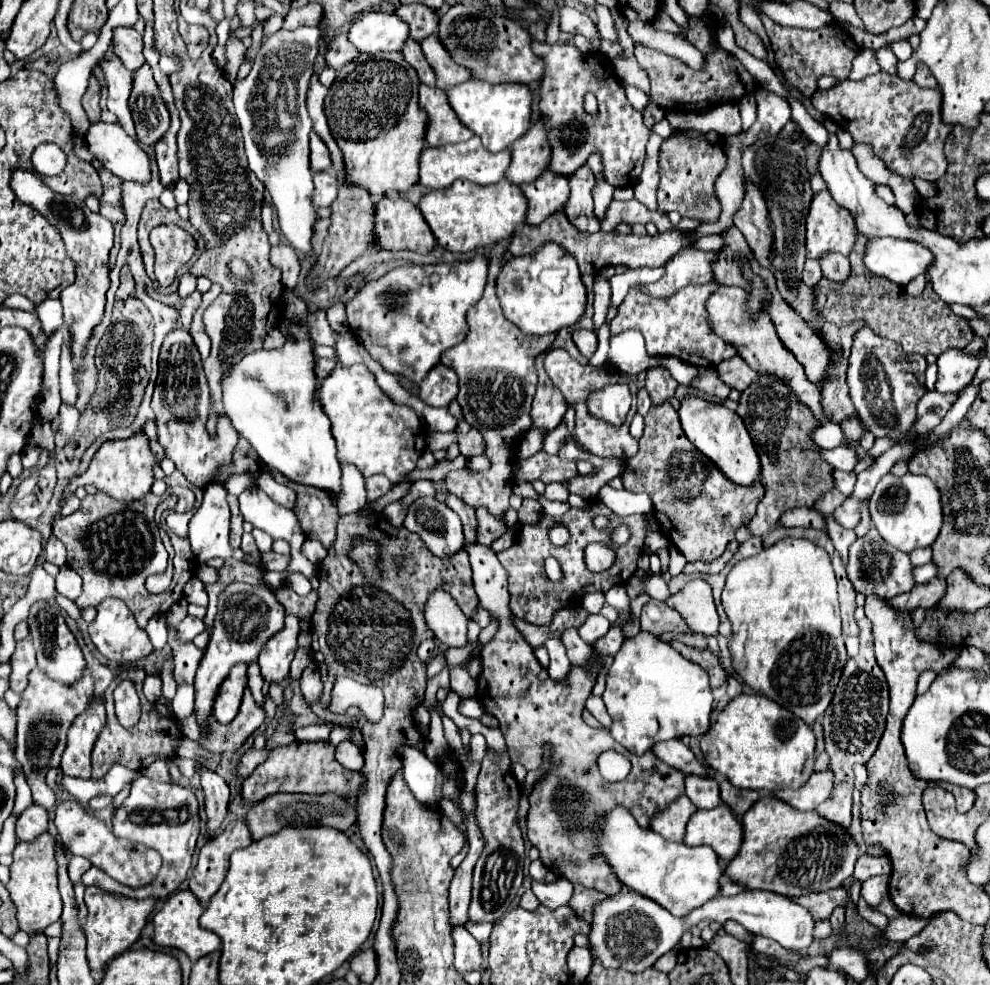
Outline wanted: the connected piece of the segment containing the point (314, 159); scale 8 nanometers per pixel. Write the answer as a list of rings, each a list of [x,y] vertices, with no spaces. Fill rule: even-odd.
[[[311,132],[309,138],[311,138],[311,142],[309,142],[309,148],[311,148],[311,156],[309,156],[309,160],[311,160],[311,170],[313,170],[313,172],[327,170],[327,168],[331,166],[331,156],[329,156],[327,146],[323,144],[323,140],[321,140],[315,132]]]

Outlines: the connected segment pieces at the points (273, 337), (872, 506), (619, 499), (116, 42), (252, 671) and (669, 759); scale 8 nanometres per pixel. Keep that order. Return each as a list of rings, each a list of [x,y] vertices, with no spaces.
[[[275,328],[275,330],[271,330],[271,332],[267,334],[267,338],[265,338],[265,342],[263,342],[263,348],[271,350],[271,348],[281,348],[281,346],[283,346],[283,334]]]
[[[907,472],[905,476],[883,476],[875,488],[875,494],[869,500],[869,512],[875,528],[885,538],[885,542],[907,554],[915,548],[931,546],[943,526],[943,506],[939,488],[931,478],[911,472]]]
[[[601,486],[601,490],[597,492],[597,498],[615,514],[619,516],[627,516],[627,514],[643,514],[643,512],[651,512],[651,498],[647,498],[647,494],[631,494],[627,490],[613,490],[611,486]]]
[[[119,26],[113,30],[113,52],[131,71],[146,63],[143,55],[143,36],[129,26]]]
[[[249,662],[249,664],[247,664],[247,684],[249,684],[251,692],[253,692],[255,702],[257,702],[259,706],[263,706],[263,702],[265,702],[265,698],[263,698],[263,694],[261,694],[263,678],[261,678],[261,674],[259,674],[259,664],[257,664],[257,662]]]
[[[681,740],[659,742],[659,744],[653,746],[653,752],[655,752],[655,756],[657,756],[661,762],[665,762],[665,764],[669,764],[669,766],[685,772],[685,774],[709,776],[709,768],[703,766],[703,764],[695,758],[695,754],[689,750],[689,746],[685,746]]]

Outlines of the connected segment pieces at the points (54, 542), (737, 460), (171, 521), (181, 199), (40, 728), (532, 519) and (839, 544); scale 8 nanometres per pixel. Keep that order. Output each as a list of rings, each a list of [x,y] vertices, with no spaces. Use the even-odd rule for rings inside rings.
[[[51,536],[47,546],[45,546],[45,560],[55,564],[55,566],[63,566],[65,564],[65,546],[55,536]]]
[[[689,396],[683,400],[679,408],[679,418],[685,436],[723,472],[727,480],[739,486],[753,486],[761,482],[761,462],[759,462],[757,448],[737,412],[721,404]]]
[[[195,503],[192,511],[185,513],[172,512],[166,518],[166,524],[170,530],[175,532],[177,536],[188,537],[188,523],[192,518],[194,511],[201,505],[201,503]]]
[[[179,179],[174,184],[173,194],[177,204],[187,204],[190,196],[190,189],[190,185],[184,179]]]
[[[35,668],[29,674],[29,686],[23,690],[21,702],[17,706],[17,748],[15,748],[15,756],[25,770],[27,784],[33,792],[33,798],[37,798],[37,804],[41,804],[47,810],[55,804],[55,794],[45,784],[45,774],[49,772],[49,768],[59,766],[61,754],[67,746],[67,732],[69,732],[73,720],[89,708],[93,696],[95,696],[93,678],[91,678],[87,668],[83,670],[81,678],[71,686],[49,678],[39,668]]]
[[[525,498],[521,508],[519,508],[519,522],[525,522],[525,524],[535,524],[539,518],[541,518],[543,510],[541,510],[541,504],[537,500],[531,500],[531,498]]]
[[[833,515],[826,516],[827,533],[831,538],[833,545],[842,558],[842,563],[846,567],[848,562],[848,549],[852,542],[857,539],[854,530],[845,529],[839,525]]]

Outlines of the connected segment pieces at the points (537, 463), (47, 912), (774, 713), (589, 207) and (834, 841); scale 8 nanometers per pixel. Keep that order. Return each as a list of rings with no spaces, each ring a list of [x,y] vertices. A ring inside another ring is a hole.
[[[537,452],[535,456],[531,456],[527,460],[519,460],[513,468],[513,476],[517,480],[525,480],[525,482],[541,480],[543,484],[567,482],[569,478],[573,478],[577,474],[575,462],[561,460],[559,456],[549,456],[545,452]]]
[[[47,832],[41,834],[37,842],[17,842],[11,864],[11,880],[5,884],[9,898],[17,910],[17,922],[29,936],[43,932],[49,924],[61,918],[61,896],[57,890],[57,866],[55,866],[55,838]]]
[[[739,694],[727,702],[727,706],[719,712],[715,724],[701,738],[701,752],[705,764],[723,774],[733,786],[767,790],[767,792],[783,788],[799,788],[813,774],[815,734],[801,718],[795,718],[789,710],[783,710],[771,698],[763,694]]]
[[[581,166],[571,178],[569,178],[569,200],[563,206],[563,212],[567,220],[579,230],[579,232],[597,232],[599,220],[593,212],[593,198],[591,190],[595,186],[595,176],[589,166]]]
[[[767,794],[743,814],[741,826],[741,850],[725,866],[723,874],[749,890],[771,890],[795,898],[809,892],[839,888],[843,880],[853,874],[859,852],[853,836],[821,818],[817,812],[795,810],[793,806],[787,806],[787,802],[779,802]]]

